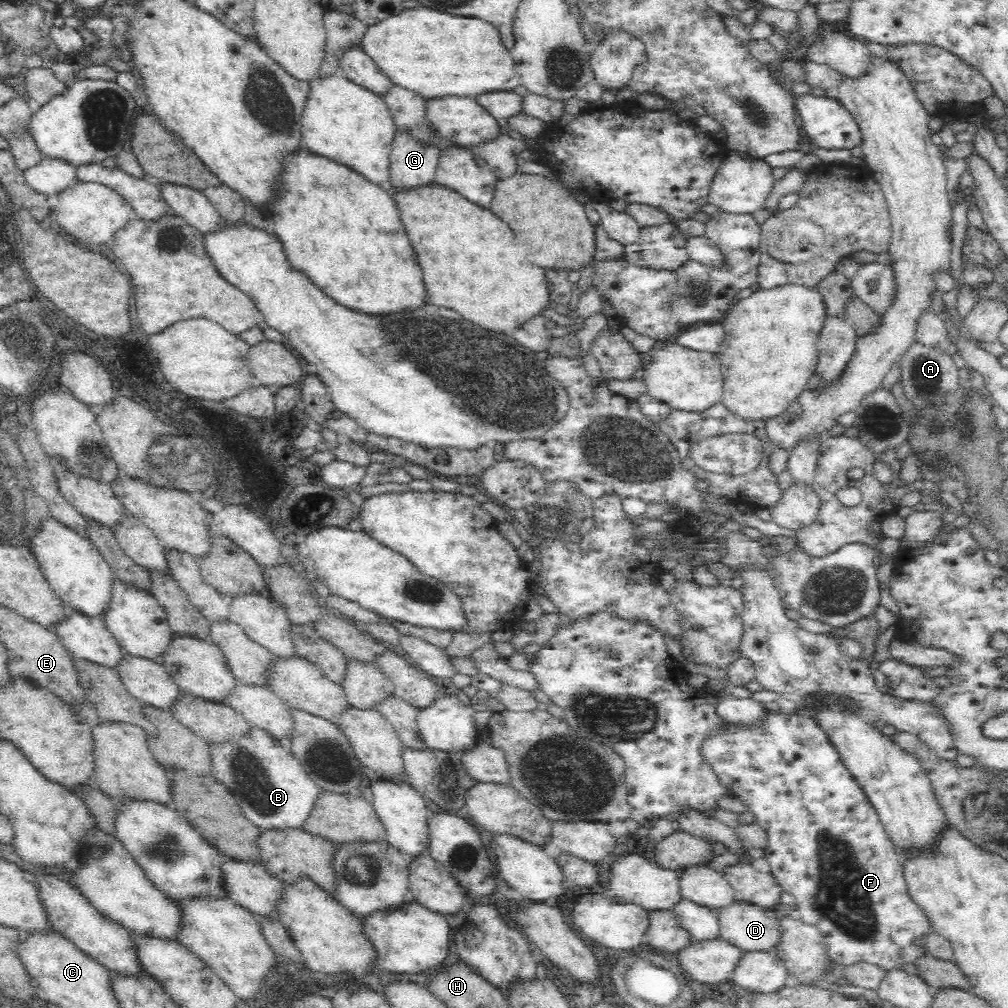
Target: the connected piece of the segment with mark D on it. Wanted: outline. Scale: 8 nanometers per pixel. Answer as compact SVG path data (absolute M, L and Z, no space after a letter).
M736 900L716 912L718 937L743 951L774 951L780 942L779 921L764 907Z

